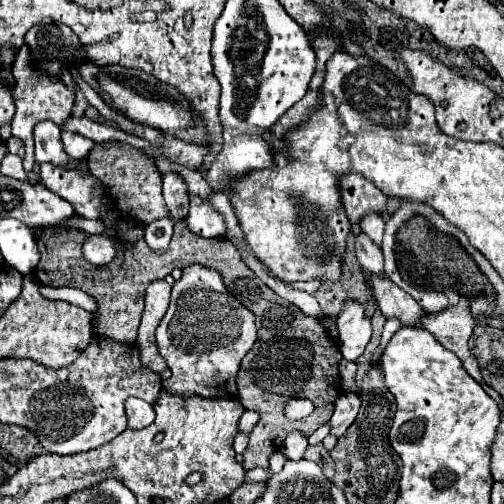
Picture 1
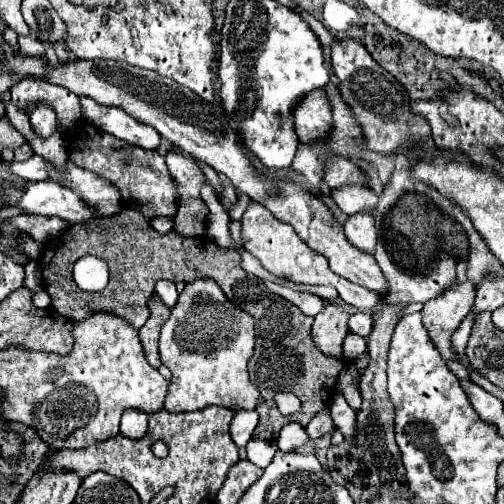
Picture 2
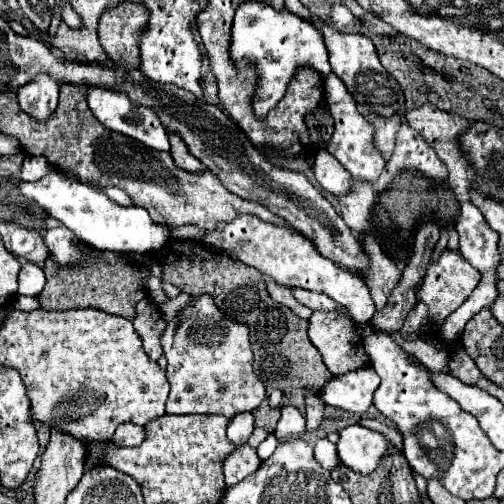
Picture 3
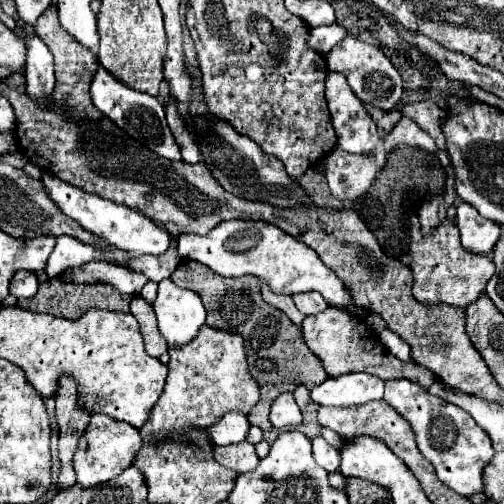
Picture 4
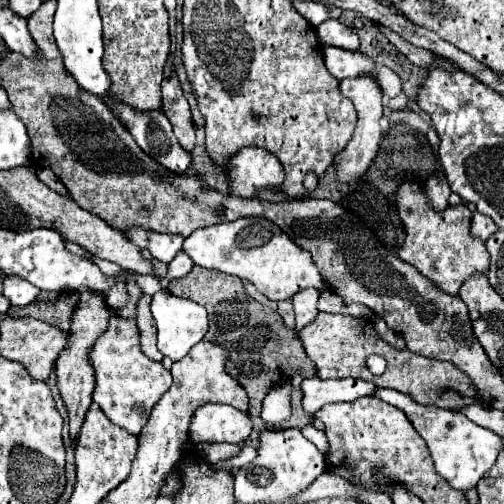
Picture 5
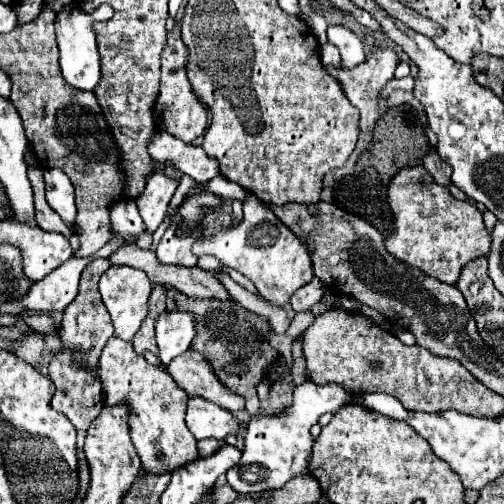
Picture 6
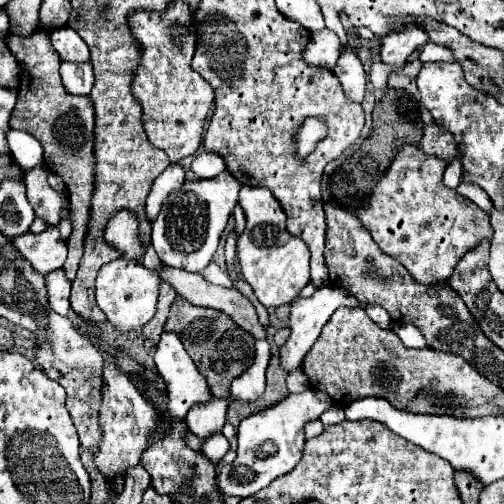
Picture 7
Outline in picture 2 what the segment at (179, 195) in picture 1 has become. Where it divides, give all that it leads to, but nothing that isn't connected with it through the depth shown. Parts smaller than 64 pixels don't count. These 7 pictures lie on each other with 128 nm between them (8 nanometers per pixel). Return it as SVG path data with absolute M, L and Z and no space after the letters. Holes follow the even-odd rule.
M176 148L168 150L166 164L180 192L180 206L178 214L175 215L174 231L185 237L204 236L204 221L209 212L204 200L200 198L200 188L206 182L204 172L198 168L192 156L176 152Z

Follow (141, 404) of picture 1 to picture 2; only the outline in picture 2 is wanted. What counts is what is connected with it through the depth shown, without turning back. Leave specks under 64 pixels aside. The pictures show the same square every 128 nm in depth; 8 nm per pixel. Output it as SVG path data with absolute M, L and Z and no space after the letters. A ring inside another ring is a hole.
M126 410L122 414L120 420L120 434L132 438L132 440L140 440L144 438L144 432L148 428L148 414L144 412L136 412L136 410Z

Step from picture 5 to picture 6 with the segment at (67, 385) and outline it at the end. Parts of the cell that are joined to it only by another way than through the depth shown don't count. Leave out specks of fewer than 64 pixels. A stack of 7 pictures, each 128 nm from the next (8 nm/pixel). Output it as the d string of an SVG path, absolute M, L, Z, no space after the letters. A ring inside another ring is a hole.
M94 258L82 272L80 278L80 288L78 288L78 296L76 300L72 300L72 304L68 304L68 308L64 310L64 320L62 320L62 330L60 330L60 340L64 348L80 348L80 354L84 356L84 364L90 364L92 368L98 368L98 358L102 348L106 346L108 338L114 336L114 326L112 320L108 316L108 310L104 308L102 300L100 300L100 292L96 288L96 280L108 270L110 260L106 258Z

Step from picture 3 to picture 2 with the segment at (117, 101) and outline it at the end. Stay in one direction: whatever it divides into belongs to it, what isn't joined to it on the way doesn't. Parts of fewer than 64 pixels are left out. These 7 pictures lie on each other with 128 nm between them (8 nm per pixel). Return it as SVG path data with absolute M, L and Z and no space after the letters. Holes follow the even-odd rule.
M86 96L80 98L80 104L82 104L82 116L96 128L100 128L124 142L136 144L140 148L156 150L162 146L162 138L158 136L158 132L152 126L134 120L124 110L120 110L116 106L96 104L96 100L86 98Z

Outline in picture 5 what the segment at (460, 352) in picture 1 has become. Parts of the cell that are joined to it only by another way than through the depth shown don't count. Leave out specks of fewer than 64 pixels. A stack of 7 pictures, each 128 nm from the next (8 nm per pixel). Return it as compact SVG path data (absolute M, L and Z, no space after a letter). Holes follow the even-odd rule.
M408 182L400 184L400 188L396 190L396 206L406 230L406 240L400 246L398 256L404 262L416 266L426 278L438 284L440 290L456 296L468 276L484 274L488 270L490 256L486 244L470 236L472 212L466 208L466 204L448 206L446 210L436 212L426 200L424 186Z

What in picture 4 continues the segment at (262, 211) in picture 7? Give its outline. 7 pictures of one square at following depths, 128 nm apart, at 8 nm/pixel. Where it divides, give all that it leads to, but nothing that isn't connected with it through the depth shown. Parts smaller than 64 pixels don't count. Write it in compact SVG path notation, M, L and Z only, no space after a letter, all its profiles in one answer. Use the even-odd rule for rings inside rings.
M228 220L228 222L220 222L216 228L212 228L208 234L184 234L178 236L178 254L186 260L196 260L204 266L208 266L210 270L224 274L224 276L258 276L260 280L266 280L272 292L278 294L300 294L300 292L310 292L310 290L318 290L324 300L330 306L336 308L346 308L352 314L360 314L360 308L352 304L352 300L348 298L348 290L344 288L344 284L340 280L336 280L336 274L324 266L320 262L320 258L316 256L316 252L312 248L308 248L306 244L298 242L296 238L288 236L286 232L282 232L278 226L270 224L270 222L252 222L252 220Z

